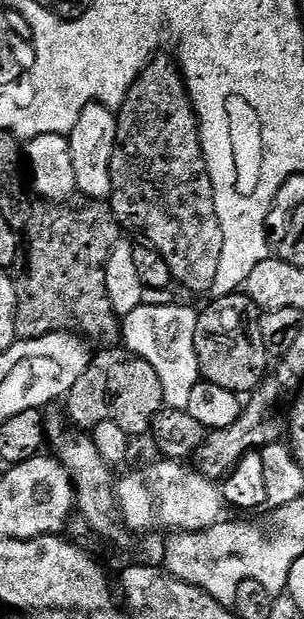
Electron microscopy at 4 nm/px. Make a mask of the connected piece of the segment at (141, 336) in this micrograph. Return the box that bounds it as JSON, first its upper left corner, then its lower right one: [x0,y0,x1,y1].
[121,288,200,410]

